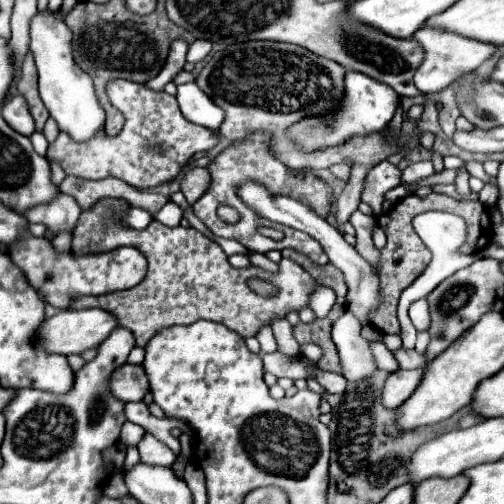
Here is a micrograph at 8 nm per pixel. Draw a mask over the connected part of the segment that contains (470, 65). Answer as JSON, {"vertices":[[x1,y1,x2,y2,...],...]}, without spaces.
{"vertices":[[420,28,420,32,416,32,412,38,424,48,424,60,422,60,420,68,416,68,416,74,414,74,414,84,422,94,442,92,458,76,478,68,496,50,496,46,492,46,492,44,474,42,468,38,454,38,454,34,448,34,444,30,434,30,434,28]]}

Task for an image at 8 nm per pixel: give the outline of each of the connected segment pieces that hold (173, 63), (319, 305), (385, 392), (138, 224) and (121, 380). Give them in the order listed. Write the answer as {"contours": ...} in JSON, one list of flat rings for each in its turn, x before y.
{"contours":[[[180,36,180,38,176,38,172,44,170,44,170,54,168,54,168,60,166,60,166,66,162,68,162,72,156,76,156,78,152,78,152,80,148,80,146,82,146,86,148,88,152,88,152,90,162,90,172,78,174,78,174,74,176,72,180,72,182,70,182,66,184,66,184,62,186,62,186,50,188,50,188,44,186,44,186,40]],[[316,288,316,292,312,292,312,300,308,300,308,306,312,308,316,317,323,318,330,312,336,302,336,294,330,288]],[[396,370,388,376,382,388,382,404,388,410,398,408,418,386,424,370]],[[130,208,128,214,122,218,128,226,136,228,136,230,144,230,150,222,152,222,152,214,142,210,142,208]],[[122,364,112,372,112,378,108,380,112,396,116,396,122,402,138,402,148,392,148,378,142,366,134,364]]]}

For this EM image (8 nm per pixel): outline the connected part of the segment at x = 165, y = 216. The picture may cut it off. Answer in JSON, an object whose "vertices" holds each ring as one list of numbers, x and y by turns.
{"vertices":[[168,202,168,204,164,204,164,208,154,218,166,226,178,226,182,220,182,210,174,202]]}

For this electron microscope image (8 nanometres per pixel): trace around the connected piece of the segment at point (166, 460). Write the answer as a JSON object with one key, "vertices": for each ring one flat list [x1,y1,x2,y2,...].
{"vertices":[[150,432,144,434,144,438,138,442,140,460,148,464,160,464,160,466,172,466,174,464,174,452,168,450,160,440,156,440]]}

